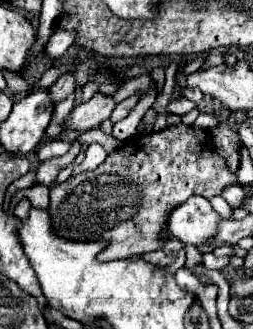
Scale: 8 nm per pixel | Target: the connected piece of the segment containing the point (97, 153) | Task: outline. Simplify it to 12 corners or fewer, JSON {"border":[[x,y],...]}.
{"border":[[89,144],[85,160],[73,174],[97,168],[107,152],[101,144]]}

